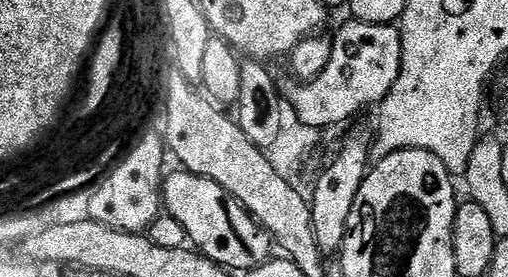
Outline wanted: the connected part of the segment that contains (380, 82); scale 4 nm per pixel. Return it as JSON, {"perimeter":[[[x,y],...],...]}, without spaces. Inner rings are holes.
{"perimeter":[[[352,18],[339,32],[333,35],[333,57],[329,57],[329,65],[321,69],[316,79],[300,82],[299,87],[292,89],[289,100],[296,107],[297,117],[305,125],[326,129],[335,127],[338,123],[347,123],[358,111],[366,107],[374,108],[393,89],[395,79],[399,76],[401,65],[401,37],[398,26],[390,23],[362,23],[360,19]]]}

